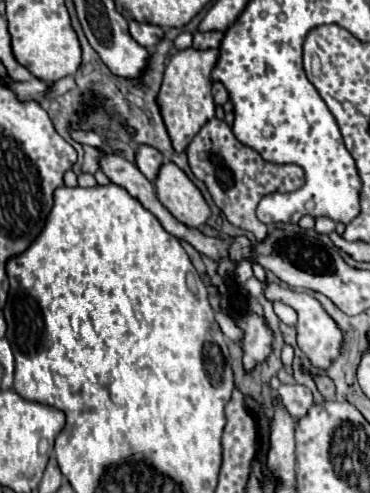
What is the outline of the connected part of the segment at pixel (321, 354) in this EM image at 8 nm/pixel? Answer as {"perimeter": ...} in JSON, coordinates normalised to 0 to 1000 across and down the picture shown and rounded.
{"perimeter":[[[684,535],[684,552],[689,552],[689,564],[711,576],[716,604],[727,613],[781,617],[803,633],[803,702],[814,706],[819,718],[835,722],[841,738],[857,751],[884,751],[895,742],[895,734],[922,718],[922,702],[927,702],[927,673],[911,661],[911,653],[878,633],[868,613],[857,604],[846,604],[841,596],[830,596],[830,592],[792,592],[786,584],[765,584],[749,572],[722,572],[716,568],[716,548],[700,544],[700,535]]]}

